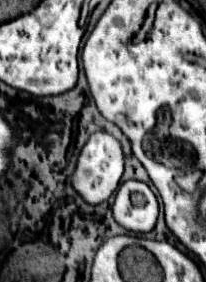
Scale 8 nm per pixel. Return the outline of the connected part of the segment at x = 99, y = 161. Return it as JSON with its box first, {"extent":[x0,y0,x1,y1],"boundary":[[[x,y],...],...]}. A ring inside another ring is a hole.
{"extent":[71,131,125,205],"boundary":[[[97,131],[89,137],[85,147],[81,149],[79,159],[77,159],[77,169],[71,177],[71,183],[73,183],[75,191],[81,197],[85,197],[87,203],[99,205],[99,203],[107,201],[111,197],[111,193],[117,189],[119,179],[123,175],[123,167],[125,167],[125,159],[123,159],[121,143],[113,135],[109,135],[105,131]]]}

